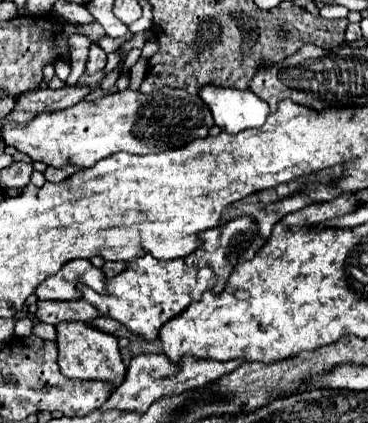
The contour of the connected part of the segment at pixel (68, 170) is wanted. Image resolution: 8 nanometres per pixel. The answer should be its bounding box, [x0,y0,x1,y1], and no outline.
[44,165,78,183]

